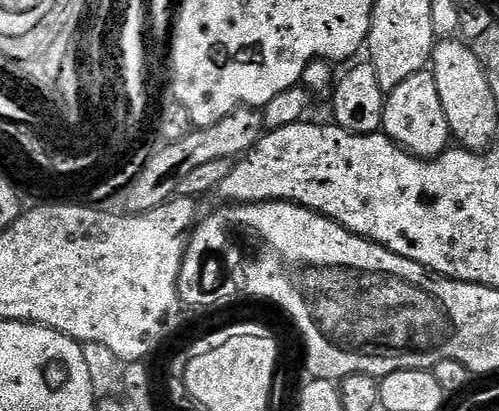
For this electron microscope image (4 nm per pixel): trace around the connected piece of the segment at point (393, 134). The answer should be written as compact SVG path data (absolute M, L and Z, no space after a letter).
M431 71L410 75L406 83L398 83L398 87L391 89L384 103L382 132L400 148L408 150L413 157L431 159L439 157L449 148L453 140L450 123L446 119L446 111L442 111L438 83L434 83Z

